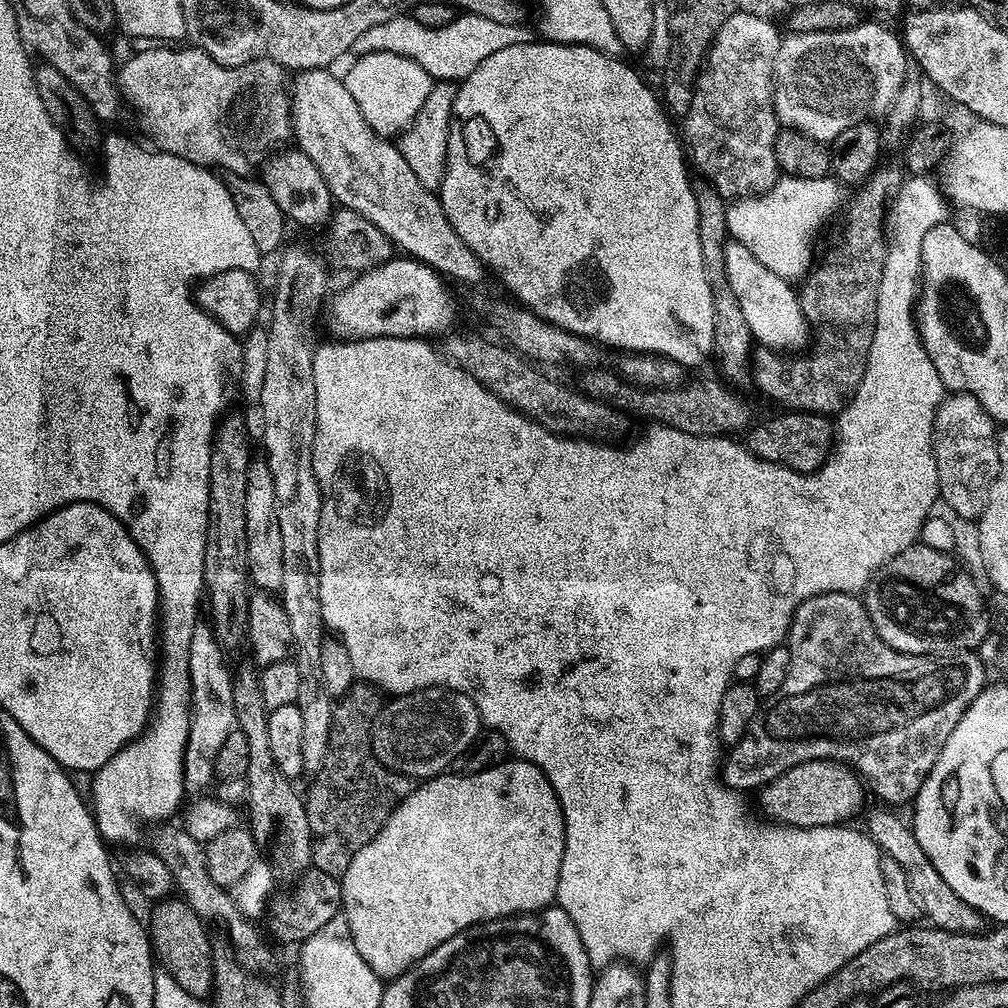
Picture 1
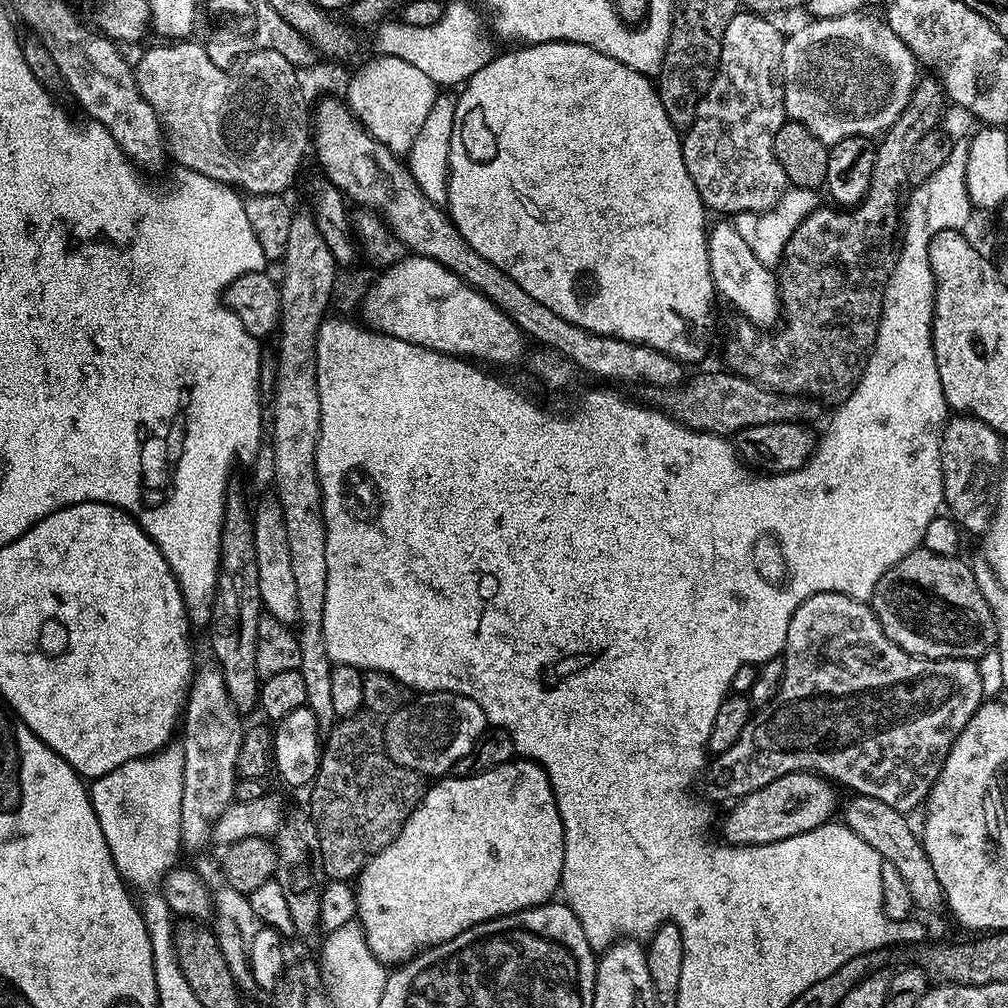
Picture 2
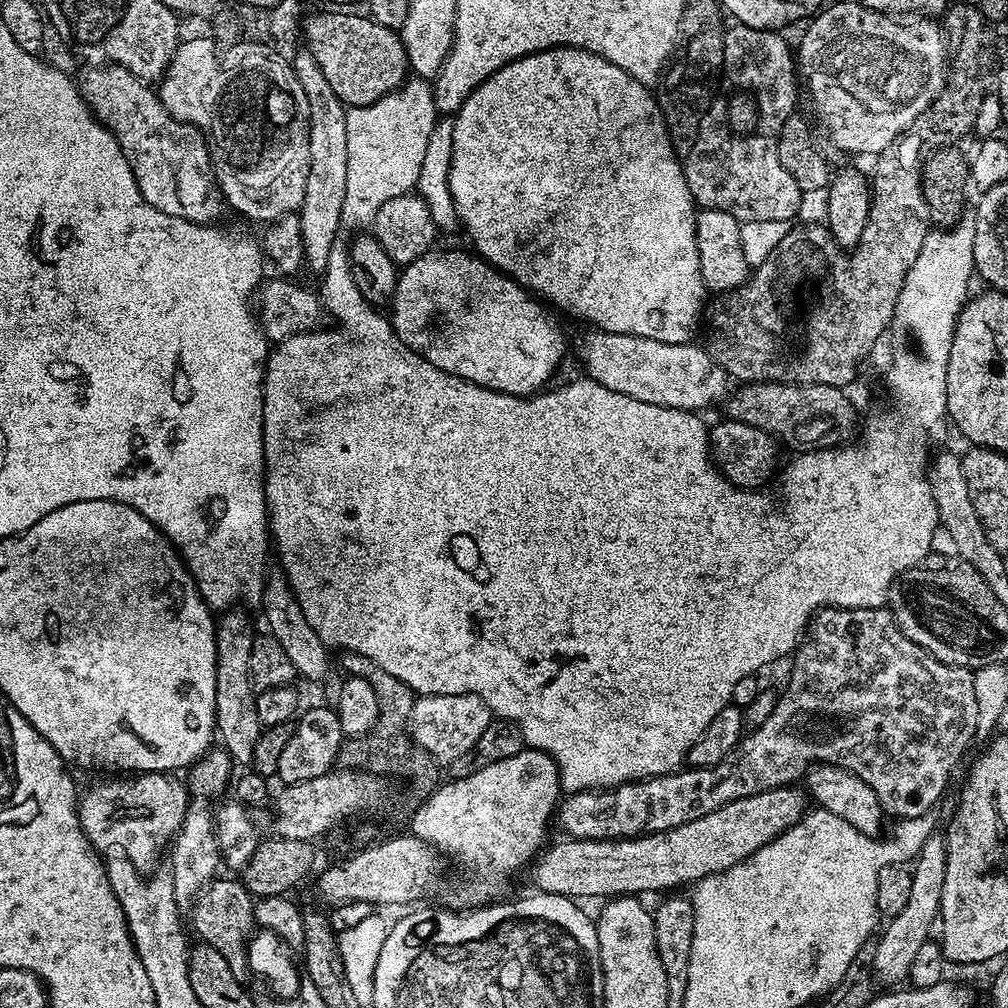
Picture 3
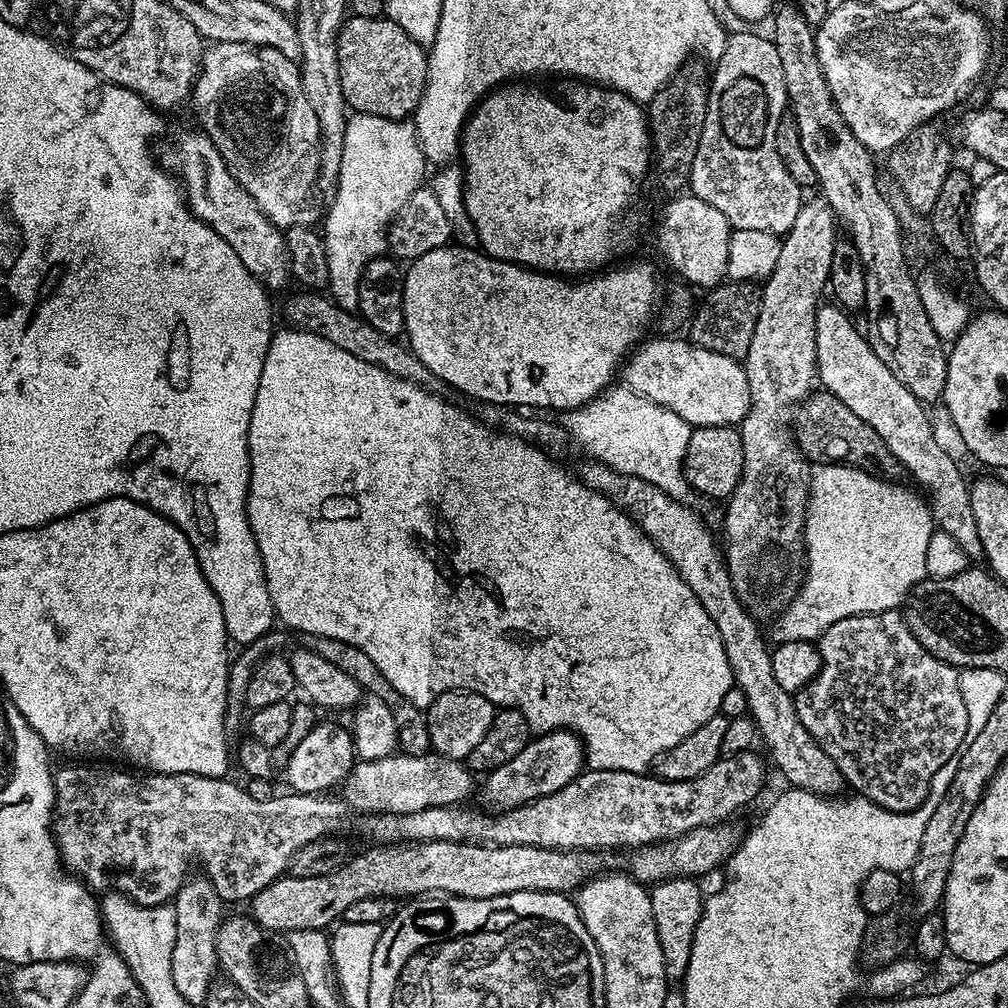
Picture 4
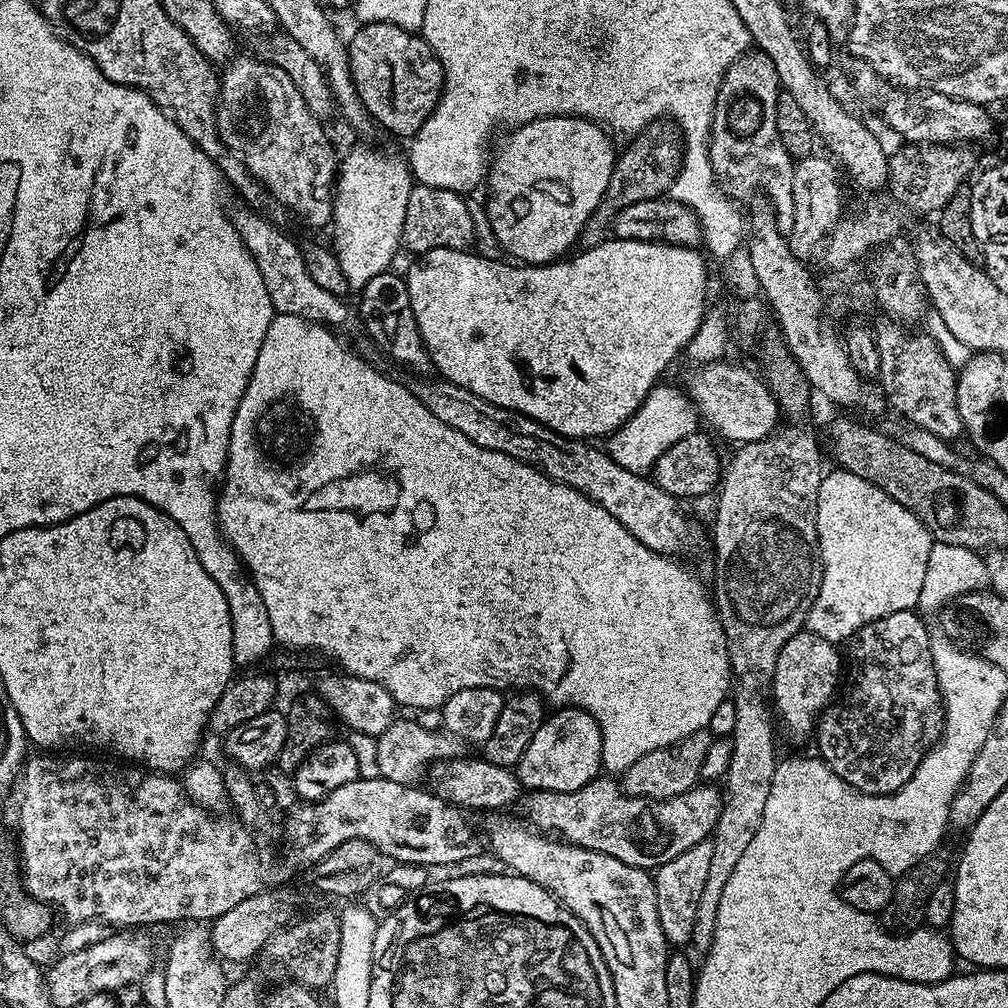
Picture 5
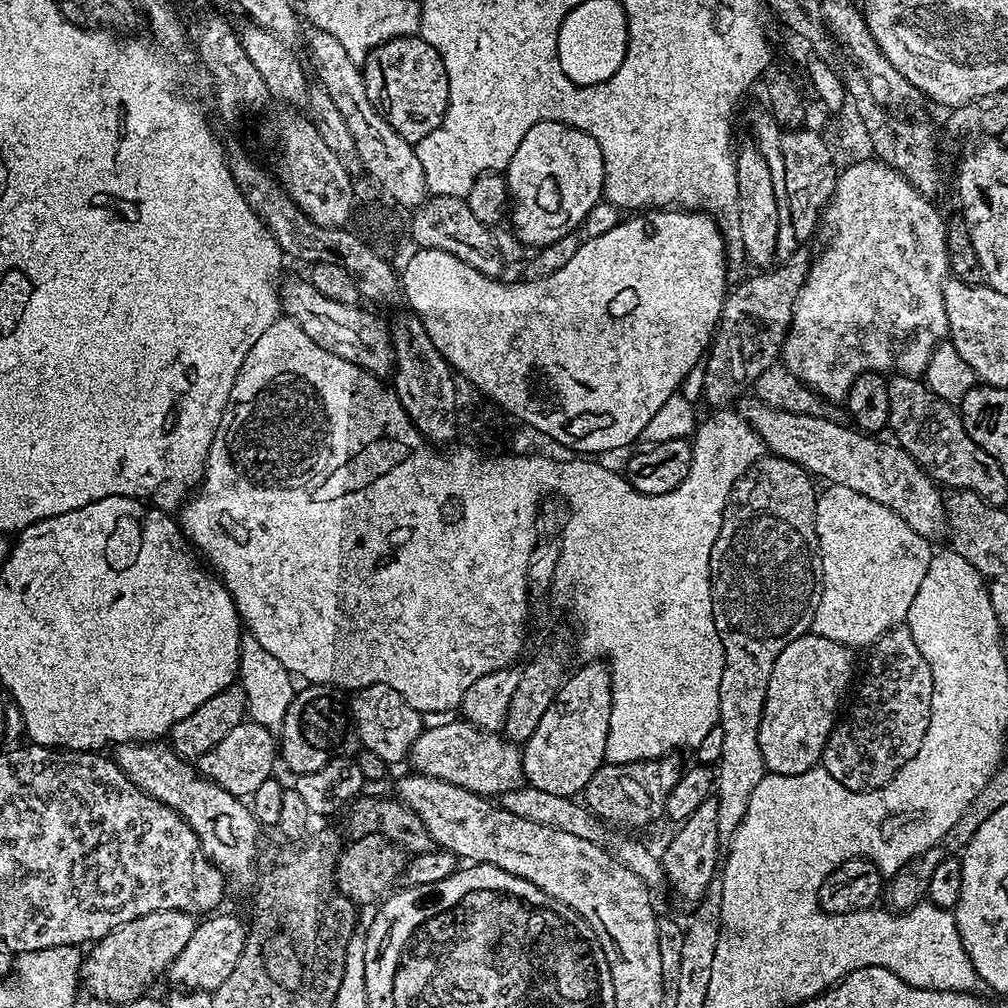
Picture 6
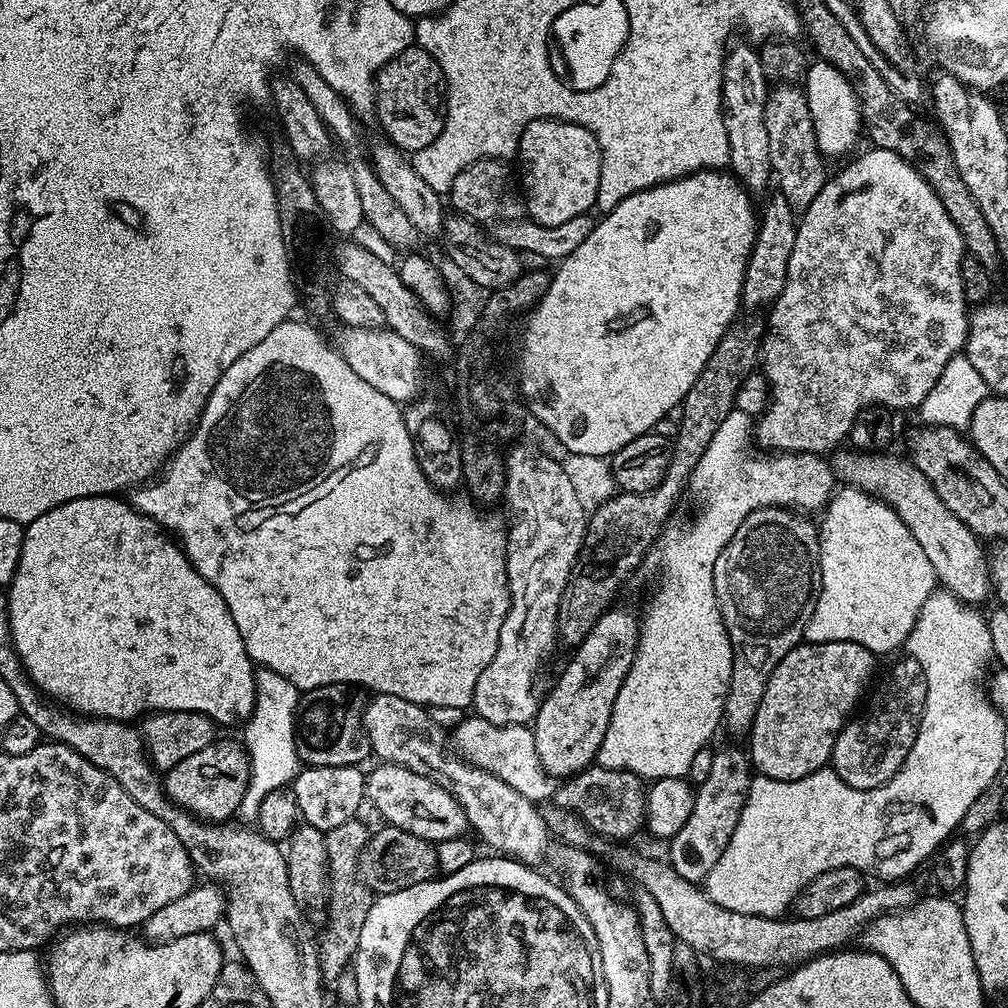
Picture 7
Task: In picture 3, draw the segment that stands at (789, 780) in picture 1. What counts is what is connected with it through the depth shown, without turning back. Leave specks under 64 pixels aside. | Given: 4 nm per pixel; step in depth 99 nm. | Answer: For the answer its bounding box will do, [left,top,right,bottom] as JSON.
[530,786,806,898]

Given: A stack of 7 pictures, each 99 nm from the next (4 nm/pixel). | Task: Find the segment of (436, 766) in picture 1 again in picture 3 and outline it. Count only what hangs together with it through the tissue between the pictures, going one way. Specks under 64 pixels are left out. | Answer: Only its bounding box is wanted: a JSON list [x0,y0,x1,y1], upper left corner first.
[408,694,493,766]

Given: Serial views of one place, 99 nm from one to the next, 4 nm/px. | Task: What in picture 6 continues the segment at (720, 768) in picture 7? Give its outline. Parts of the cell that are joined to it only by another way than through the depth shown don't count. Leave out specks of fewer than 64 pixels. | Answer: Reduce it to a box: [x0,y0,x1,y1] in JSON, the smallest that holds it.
[662,798,722,906]

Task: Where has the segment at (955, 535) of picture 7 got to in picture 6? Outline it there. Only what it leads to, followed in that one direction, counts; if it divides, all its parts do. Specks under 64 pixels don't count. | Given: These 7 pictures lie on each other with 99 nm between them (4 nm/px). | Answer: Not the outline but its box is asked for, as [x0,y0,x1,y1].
[744,400,948,542]

